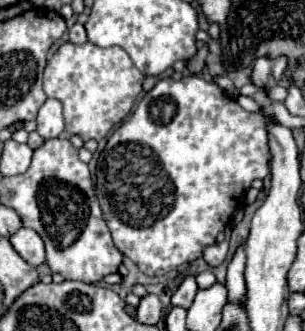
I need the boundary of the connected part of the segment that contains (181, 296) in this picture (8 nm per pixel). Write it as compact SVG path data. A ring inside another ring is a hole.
M186 276L184 282L178 286L178 290L174 292L174 296L172 296L172 304L174 304L174 306L188 308L188 306L192 304L192 300L194 300L196 290L198 290L198 284L196 284L194 276Z

